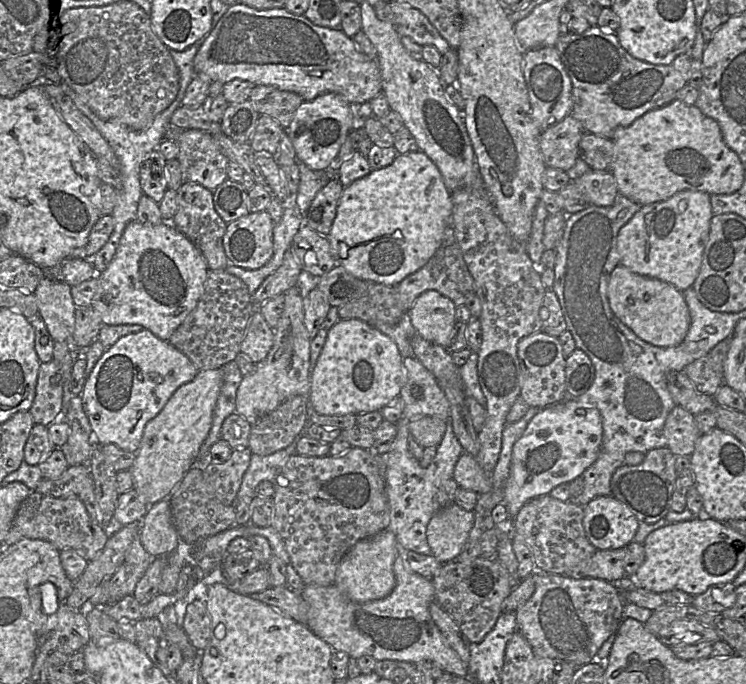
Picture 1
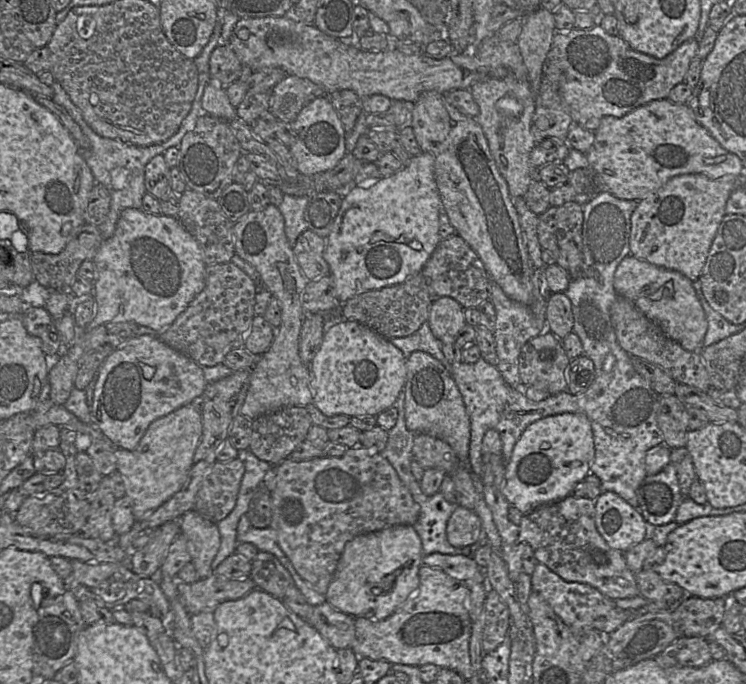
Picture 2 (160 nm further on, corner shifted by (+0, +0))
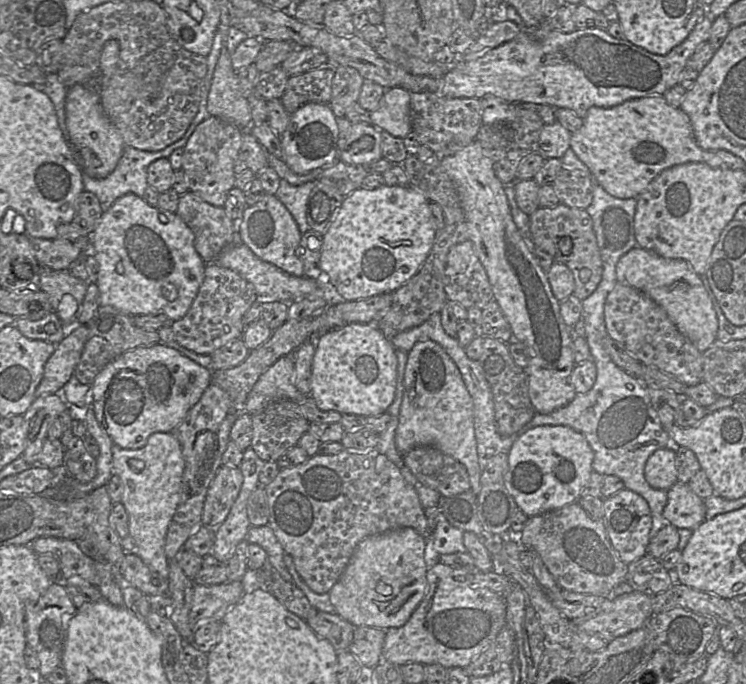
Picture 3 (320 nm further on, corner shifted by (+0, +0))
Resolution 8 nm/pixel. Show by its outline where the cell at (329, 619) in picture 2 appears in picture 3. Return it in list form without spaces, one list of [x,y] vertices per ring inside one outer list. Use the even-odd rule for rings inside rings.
[[[355,627],[349,651],[356,656],[362,666],[375,668],[382,659],[385,631],[376,627]]]

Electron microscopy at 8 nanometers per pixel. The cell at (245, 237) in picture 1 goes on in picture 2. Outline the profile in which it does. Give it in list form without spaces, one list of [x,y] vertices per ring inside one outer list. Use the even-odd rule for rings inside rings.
[[[269,203],[261,211],[250,210],[233,225],[235,252],[243,260],[251,264],[260,275],[260,287],[264,287],[276,297],[281,306],[281,324],[275,329],[275,337],[268,348],[251,368],[251,376],[247,394],[240,414],[250,420],[255,420],[266,413],[275,412],[284,407],[305,407],[313,401],[313,391],[310,387],[310,368],[305,365],[299,356],[299,339],[302,325],[305,319],[303,309],[303,293],[309,282],[298,265],[293,248],[290,246],[285,234],[285,221],[279,208]]]

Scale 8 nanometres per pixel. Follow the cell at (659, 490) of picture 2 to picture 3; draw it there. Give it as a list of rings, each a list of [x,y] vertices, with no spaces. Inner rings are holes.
[[[678,481],[667,490],[667,503],[663,516],[668,524],[678,529],[694,530],[706,520],[704,500],[687,484]]]

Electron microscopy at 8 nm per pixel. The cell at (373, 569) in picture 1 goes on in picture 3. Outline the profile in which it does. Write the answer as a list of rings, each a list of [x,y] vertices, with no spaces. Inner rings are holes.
[[[410,527],[363,538],[355,547],[342,575],[328,592],[335,613],[355,627],[387,630],[403,626],[427,590],[426,546],[427,539]]]

